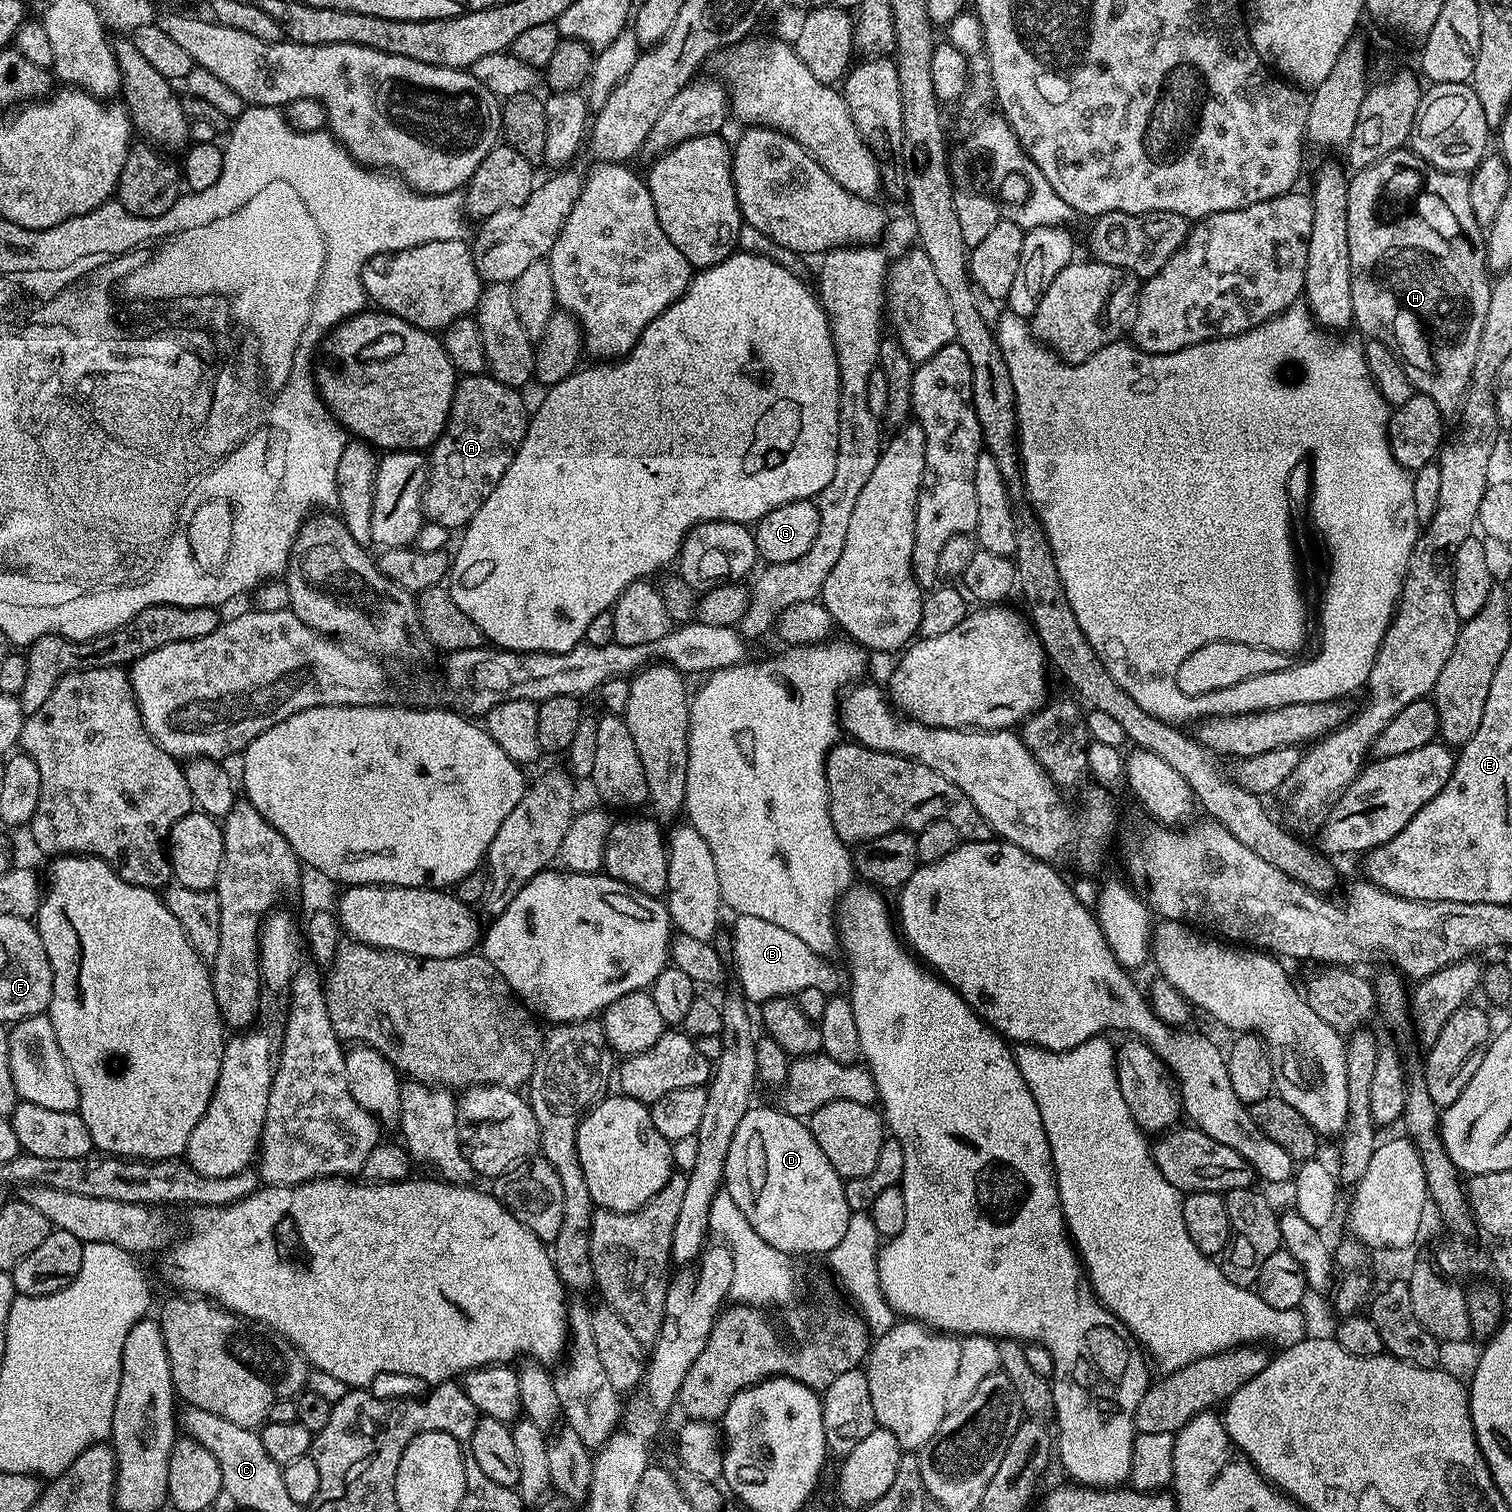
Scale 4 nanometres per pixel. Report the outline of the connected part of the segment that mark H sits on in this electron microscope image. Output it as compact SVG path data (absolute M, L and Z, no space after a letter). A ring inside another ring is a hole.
M1407 147L1397 148L1396 151L1386 154L1378 162L1371 164L1369 168L1359 169L1355 175L1356 177L1353 175L1348 181L1348 213L1346 214L1346 230L1350 238L1352 319L1355 327L1360 327L1365 332L1365 337L1383 342L1400 359L1400 365L1406 370L1406 378L1410 378L1413 389L1419 395L1433 400L1442 417L1455 417L1463 405L1468 384L1472 380L1474 360L1478 358L1478 342L1482 342L1482 326L1486 326L1486 314L1490 310L1493 285L1484 253L1486 232L1474 218L1474 210L1470 210L1469 177L1459 172L1438 170ZM1380 208L1385 208L1384 224L1380 221Z

